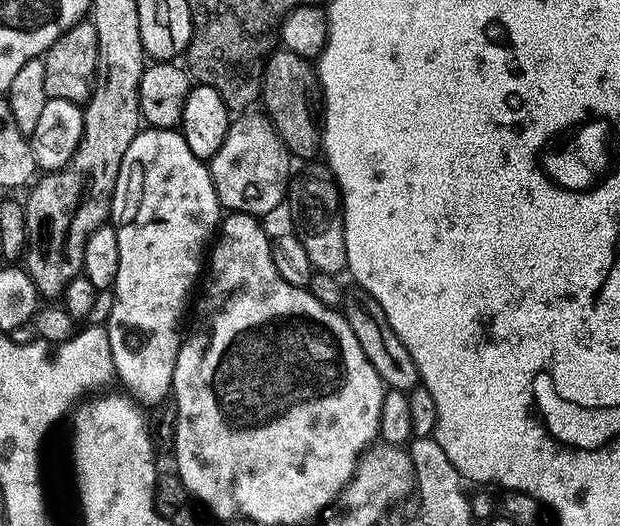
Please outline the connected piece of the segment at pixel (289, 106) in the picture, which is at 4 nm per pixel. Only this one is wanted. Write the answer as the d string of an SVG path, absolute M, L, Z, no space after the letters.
M275 50L270 53L266 58L266 69L264 70L264 74L262 75L262 95L260 97L261 107L264 109L264 115L272 122L272 126L276 130L276 134L280 137L280 139L284 142L284 146L287 150L289 150L291 157L297 158L298 156L302 160L310 160L315 155L316 157L320 152L320 120L316 115L316 108L314 112L314 100L316 104L316 97L319 95L320 85L318 83L318 77L316 75L315 69L312 67L311 61L307 59L305 56L297 56L296 54L292 54L291 52L285 50Z

